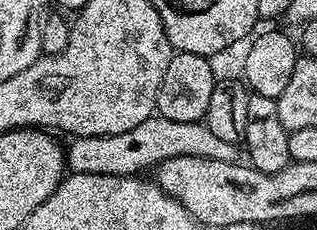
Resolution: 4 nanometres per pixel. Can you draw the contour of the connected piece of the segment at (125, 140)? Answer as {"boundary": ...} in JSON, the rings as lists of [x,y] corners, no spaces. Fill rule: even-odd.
{"boundary":[[[159,115],[148,117],[146,123],[138,123],[138,127],[131,131],[122,131],[122,135],[72,137],[69,142],[66,145],[67,172],[82,175],[131,177],[143,174],[143,169],[151,170],[166,159],[175,157],[205,157],[235,162],[239,162],[242,157],[241,150],[236,145],[226,143],[226,139],[218,139],[218,135],[214,135],[214,131],[210,131],[207,124],[199,121],[174,123],[174,119]]]}

